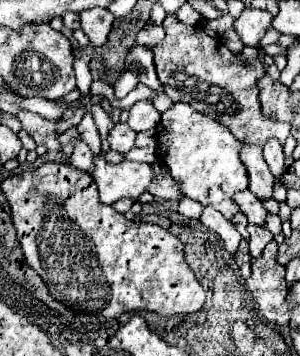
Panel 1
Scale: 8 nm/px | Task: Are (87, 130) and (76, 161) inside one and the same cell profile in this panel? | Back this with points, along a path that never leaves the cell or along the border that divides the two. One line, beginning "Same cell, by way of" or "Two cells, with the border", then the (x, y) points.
Two cells, with the border (81, 140), (83, 140), (83, 143), (86, 143), (89, 146), (89, 149), (91, 149), (91, 151), (94, 153), (94, 156)

